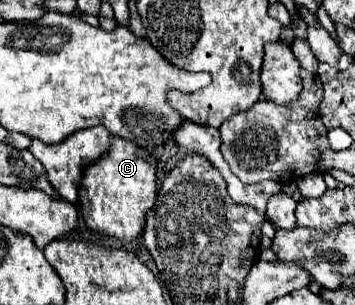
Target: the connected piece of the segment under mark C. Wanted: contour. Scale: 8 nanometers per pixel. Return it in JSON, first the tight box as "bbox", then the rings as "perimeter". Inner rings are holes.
{"bbox":[80,135,158,243],"perimeter":[[[110,135],[110,149],[84,167],[80,183],[80,203],[86,225],[100,235],[116,237],[122,243],[140,237],[146,211],[156,201],[156,163],[158,159],[144,147],[118,135]]]}

